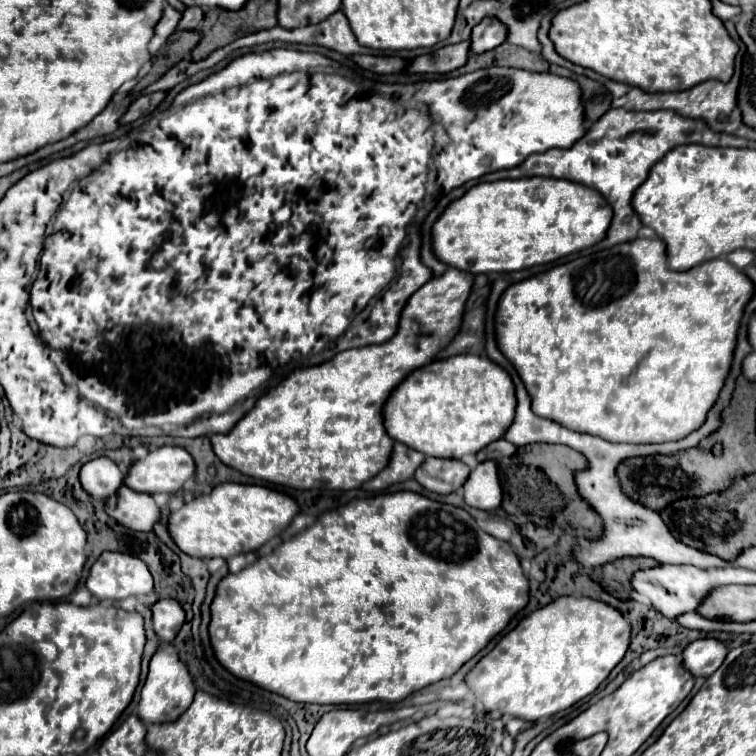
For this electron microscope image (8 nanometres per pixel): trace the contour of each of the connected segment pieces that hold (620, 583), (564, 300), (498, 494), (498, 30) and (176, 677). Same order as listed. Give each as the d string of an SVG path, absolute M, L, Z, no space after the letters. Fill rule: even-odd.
M632 556L632 558L618 558L614 562L602 564L598 568L592 570L590 578L594 582L598 582L608 594L620 598L620 600L628 600L632 586L630 586L630 578L636 570L642 568L654 568L658 566L656 560L652 558L644 558L644 556Z
M636 238L632 242L622 242L620 246L612 246L600 250L594 256L578 256L566 264L554 266L548 272L512 284L504 290L498 308L496 308L496 342L500 352L512 362L520 380L526 384L526 390L534 404L534 414L544 416L548 420L560 422L576 432L588 432L600 436L610 442L630 442L630 444L654 444L654 442L670 442L688 436L696 430L722 388L722 382L730 370L732 352L736 346L738 324L742 318L742 310L752 296L752 282L730 262L716 258L712 262L704 262L686 272L674 272L666 266L664 258L664 242L658 238Z
M480 462L464 484L464 500L472 508L494 510L502 502L502 488L498 482L496 462Z
M484 18L470 36L470 52L484 54L506 40L506 26L494 18Z
M164 644L156 650L156 654L150 660L150 672L146 678L146 684L140 692L140 704L138 704L138 718L144 724L166 724L166 722L176 722L184 710L192 704L196 690L192 686L192 678L186 670L186 666L178 660L178 654L172 646Z

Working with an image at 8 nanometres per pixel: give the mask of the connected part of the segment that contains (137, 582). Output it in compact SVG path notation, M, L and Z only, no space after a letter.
M104 552L92 566L86 586L98 600L122 600L148 594L152 590L152 574L132 554Z

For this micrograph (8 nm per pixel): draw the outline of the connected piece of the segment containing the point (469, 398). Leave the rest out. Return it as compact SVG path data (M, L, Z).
M450 356L412 370L382 408L386 432L426 456L464 458L502 438L514 420L516 394L510 376L484 356Z

